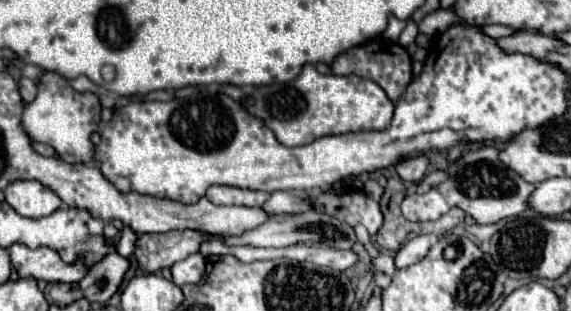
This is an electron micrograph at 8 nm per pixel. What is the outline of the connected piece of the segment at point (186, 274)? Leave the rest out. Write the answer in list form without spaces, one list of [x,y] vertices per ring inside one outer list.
[[[191,254],[189,258],[177,262],[171,268],[171,272],[173,272],[173,282],[177,286],[197,284],[205,274],[205,258],[201,254]]]

